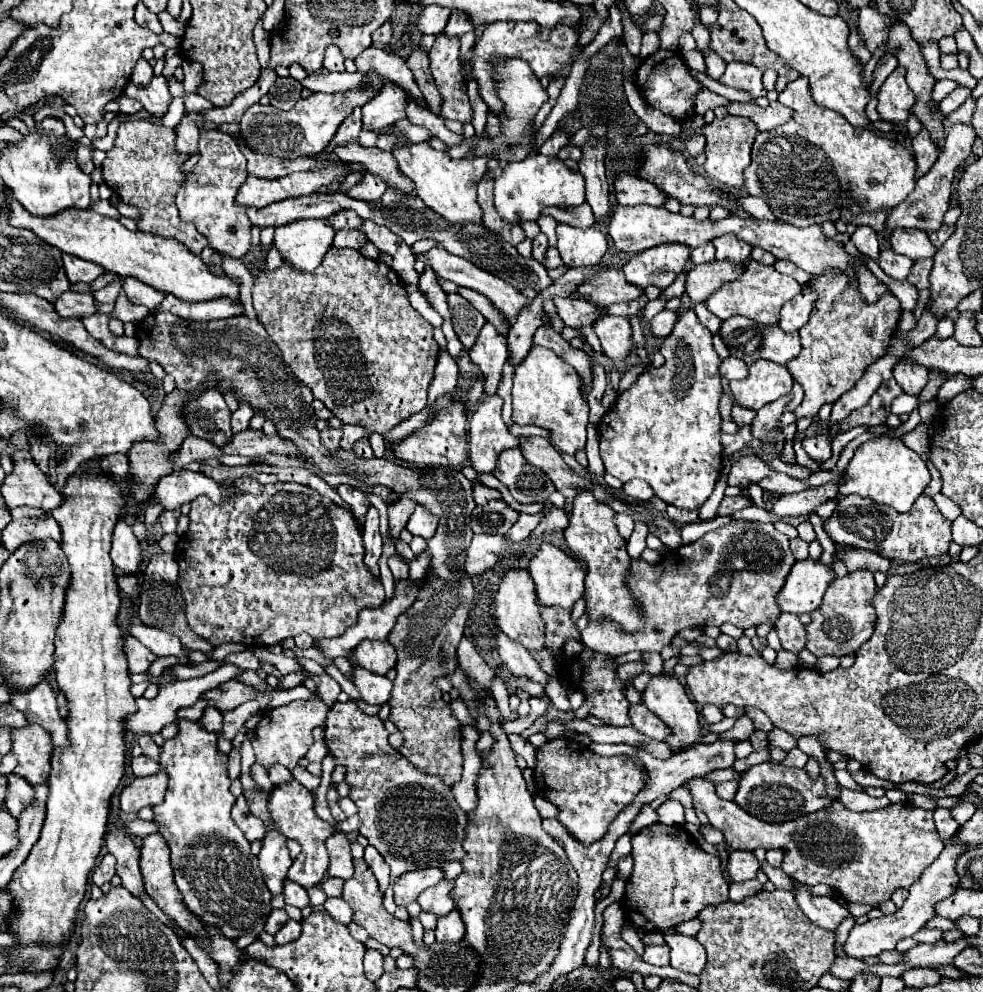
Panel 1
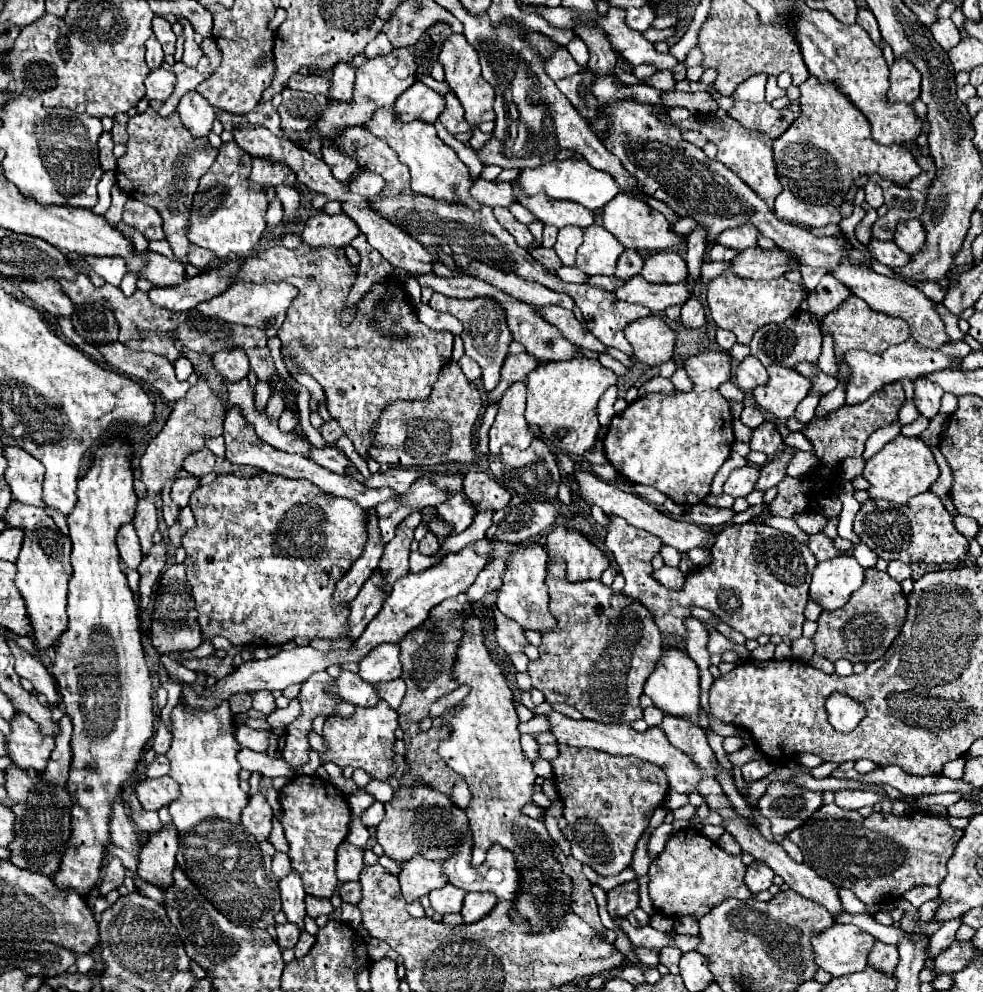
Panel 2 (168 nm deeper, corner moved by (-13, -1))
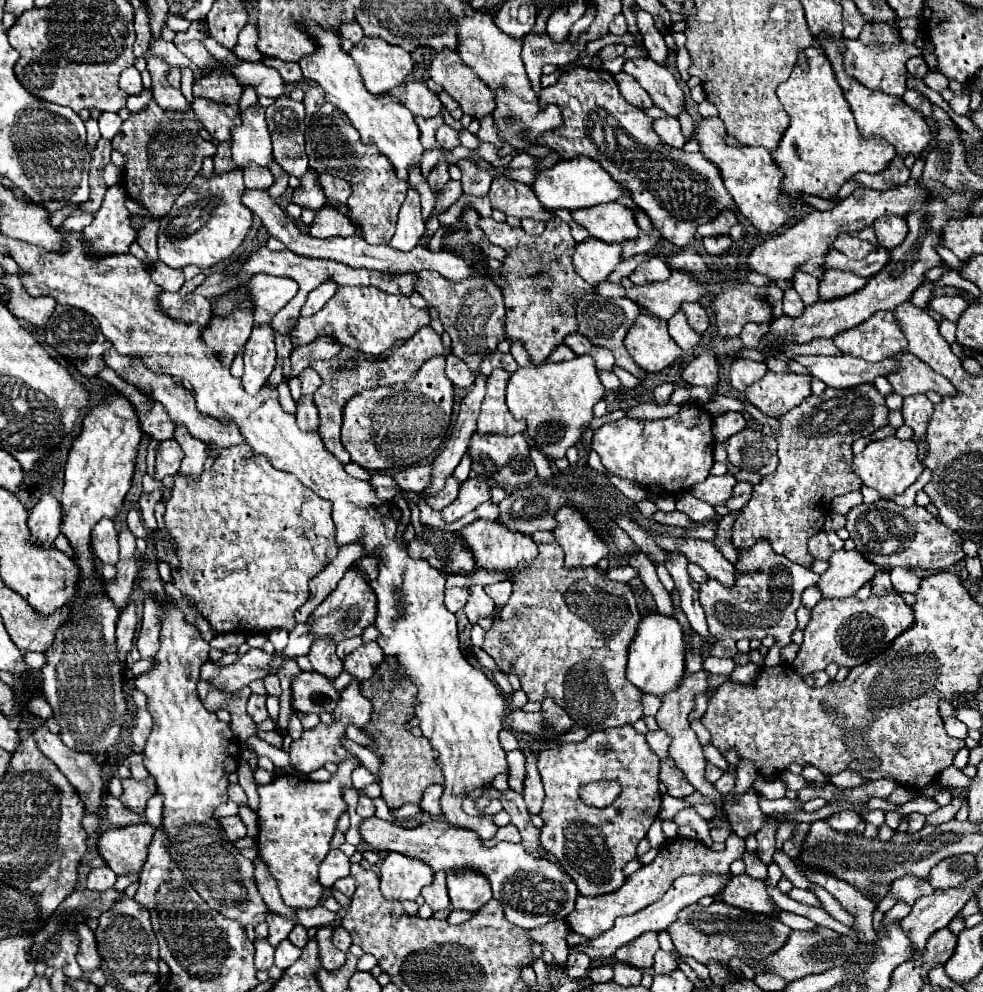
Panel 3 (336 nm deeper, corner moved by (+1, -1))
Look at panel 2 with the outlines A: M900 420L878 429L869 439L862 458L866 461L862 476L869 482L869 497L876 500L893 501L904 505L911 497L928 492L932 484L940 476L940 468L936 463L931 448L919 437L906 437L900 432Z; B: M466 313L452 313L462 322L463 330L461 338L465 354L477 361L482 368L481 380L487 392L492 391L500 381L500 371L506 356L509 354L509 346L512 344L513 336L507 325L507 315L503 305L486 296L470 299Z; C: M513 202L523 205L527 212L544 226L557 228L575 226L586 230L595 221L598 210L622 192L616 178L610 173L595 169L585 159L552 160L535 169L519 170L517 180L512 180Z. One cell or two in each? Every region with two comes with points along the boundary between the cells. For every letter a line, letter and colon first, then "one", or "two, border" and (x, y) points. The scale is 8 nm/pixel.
A: two, border (900, 434), (884, 444), (866, 460)
B: one
C: two, border (517, 180), (517, 187), (522, 192), (544, 192), (552, 198), (572, 200), (595, 213)

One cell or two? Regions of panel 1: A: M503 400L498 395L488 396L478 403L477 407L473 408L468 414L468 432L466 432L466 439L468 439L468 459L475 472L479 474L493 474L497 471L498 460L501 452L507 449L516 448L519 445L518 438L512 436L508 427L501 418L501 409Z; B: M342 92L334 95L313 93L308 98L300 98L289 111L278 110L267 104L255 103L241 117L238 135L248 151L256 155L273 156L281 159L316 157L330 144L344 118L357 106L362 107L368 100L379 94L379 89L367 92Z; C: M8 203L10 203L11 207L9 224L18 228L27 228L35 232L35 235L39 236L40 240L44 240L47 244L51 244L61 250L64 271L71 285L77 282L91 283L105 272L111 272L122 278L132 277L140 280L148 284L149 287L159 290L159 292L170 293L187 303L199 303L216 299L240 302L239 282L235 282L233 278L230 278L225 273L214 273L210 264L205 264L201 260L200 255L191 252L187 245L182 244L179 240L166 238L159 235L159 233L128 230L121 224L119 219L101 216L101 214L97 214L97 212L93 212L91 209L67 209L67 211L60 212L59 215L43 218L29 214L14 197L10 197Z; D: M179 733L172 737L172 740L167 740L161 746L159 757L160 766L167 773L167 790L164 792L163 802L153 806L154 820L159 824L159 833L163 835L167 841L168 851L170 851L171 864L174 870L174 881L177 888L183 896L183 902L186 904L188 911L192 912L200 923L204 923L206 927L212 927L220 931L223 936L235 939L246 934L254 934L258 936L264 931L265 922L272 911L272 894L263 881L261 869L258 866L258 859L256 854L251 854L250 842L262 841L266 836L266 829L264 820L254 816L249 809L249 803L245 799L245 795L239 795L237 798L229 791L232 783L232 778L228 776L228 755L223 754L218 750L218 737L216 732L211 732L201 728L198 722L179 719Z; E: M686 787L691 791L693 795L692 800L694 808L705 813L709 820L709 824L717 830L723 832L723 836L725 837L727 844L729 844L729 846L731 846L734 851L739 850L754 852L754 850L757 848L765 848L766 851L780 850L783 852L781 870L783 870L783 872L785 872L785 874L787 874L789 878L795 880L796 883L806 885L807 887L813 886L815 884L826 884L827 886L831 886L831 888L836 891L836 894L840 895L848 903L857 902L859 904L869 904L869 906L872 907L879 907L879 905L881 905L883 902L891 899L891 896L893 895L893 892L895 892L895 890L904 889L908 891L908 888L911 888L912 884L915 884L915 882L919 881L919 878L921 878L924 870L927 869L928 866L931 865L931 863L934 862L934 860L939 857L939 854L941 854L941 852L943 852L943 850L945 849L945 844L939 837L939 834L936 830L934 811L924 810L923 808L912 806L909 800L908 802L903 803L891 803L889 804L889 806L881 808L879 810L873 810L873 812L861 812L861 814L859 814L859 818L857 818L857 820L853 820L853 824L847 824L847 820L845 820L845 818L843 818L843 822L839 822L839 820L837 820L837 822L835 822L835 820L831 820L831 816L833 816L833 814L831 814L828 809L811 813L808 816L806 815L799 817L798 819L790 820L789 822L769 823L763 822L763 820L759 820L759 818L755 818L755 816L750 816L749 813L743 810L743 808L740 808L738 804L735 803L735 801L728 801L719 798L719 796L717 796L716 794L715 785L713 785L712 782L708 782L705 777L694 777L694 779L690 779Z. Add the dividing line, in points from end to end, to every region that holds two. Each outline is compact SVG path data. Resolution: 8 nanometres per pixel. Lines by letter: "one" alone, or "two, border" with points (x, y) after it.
A: one
B: one
C: two, border (62, 253), (66, 252), (82, 259), (87, 259), (106, 271)
D: two, border (236, 798), (231, 807), (230, 814), (234, 824), (249, 843)
E: one

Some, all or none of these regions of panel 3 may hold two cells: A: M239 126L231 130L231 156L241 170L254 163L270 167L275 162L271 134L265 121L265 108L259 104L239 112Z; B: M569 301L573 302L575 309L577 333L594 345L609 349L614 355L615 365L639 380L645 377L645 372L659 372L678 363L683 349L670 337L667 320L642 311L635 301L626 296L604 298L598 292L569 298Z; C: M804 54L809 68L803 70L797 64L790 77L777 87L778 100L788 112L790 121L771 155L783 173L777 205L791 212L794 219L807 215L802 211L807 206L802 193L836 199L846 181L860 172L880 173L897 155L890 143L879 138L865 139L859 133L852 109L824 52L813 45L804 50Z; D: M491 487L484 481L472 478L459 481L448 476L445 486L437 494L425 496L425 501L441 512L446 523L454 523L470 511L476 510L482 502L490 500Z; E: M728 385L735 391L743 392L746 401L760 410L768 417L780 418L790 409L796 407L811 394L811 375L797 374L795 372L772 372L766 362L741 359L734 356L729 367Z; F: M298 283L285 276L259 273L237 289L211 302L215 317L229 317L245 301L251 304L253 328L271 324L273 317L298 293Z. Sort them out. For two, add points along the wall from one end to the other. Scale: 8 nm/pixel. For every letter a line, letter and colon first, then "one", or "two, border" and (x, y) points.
A: one
B: two, border (641, 310), (625, 332), (622, 342), (631, 358), (644, 372)
C: one
D: two, border (465, 482), (458, 490), (457, 497), (443, 507), (441, 511)
E: two, border (769, 370), (758, 380), (750, 384), (743, 392)
F: one

